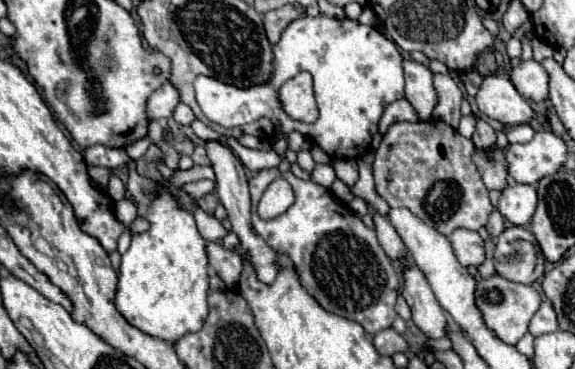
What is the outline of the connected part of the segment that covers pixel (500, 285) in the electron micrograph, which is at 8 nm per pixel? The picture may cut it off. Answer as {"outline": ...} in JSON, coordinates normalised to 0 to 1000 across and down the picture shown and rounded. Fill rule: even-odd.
{"outline":[[[856,748],[849,759],[835,759],[828,780],[828,824],[842,851],[845,883],[866,905],[866,916],[880,932],[897,932],[915,900],[918,873],[939,835],[939,797],[918,770],[897,770],[873,748]]]}

